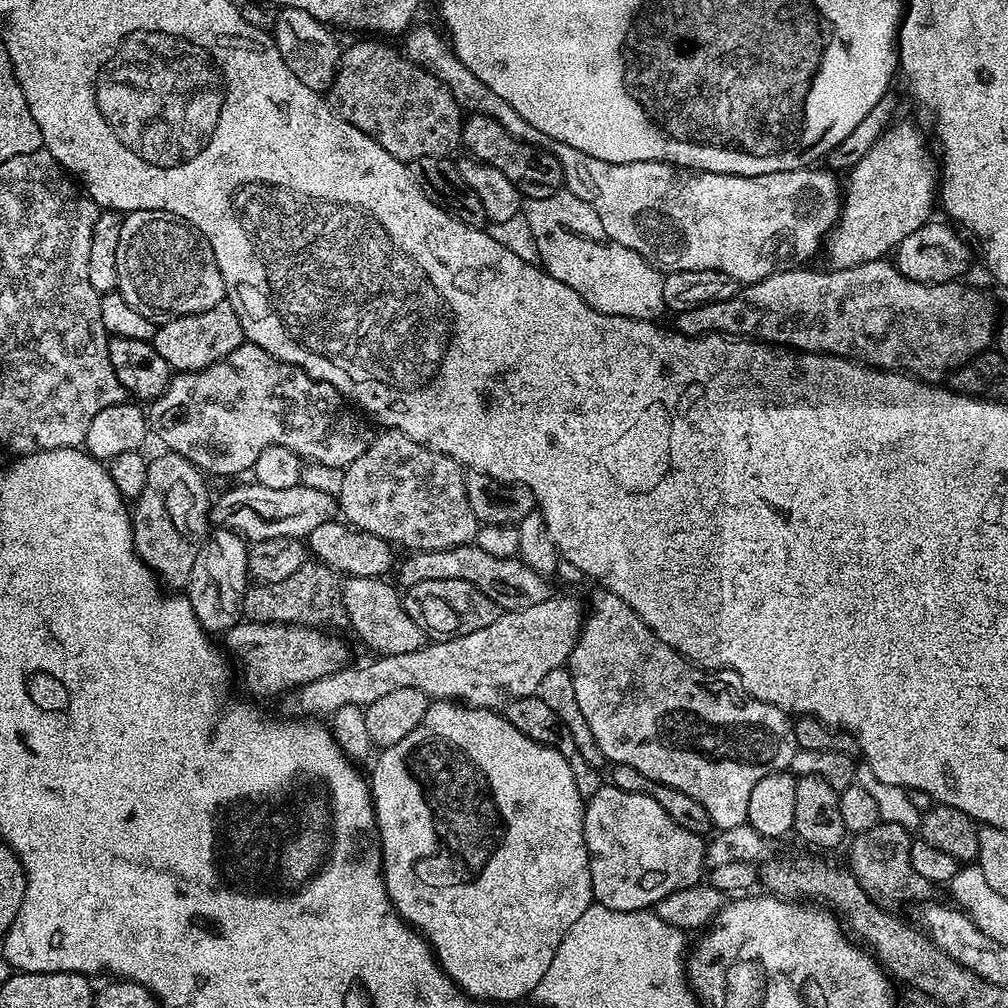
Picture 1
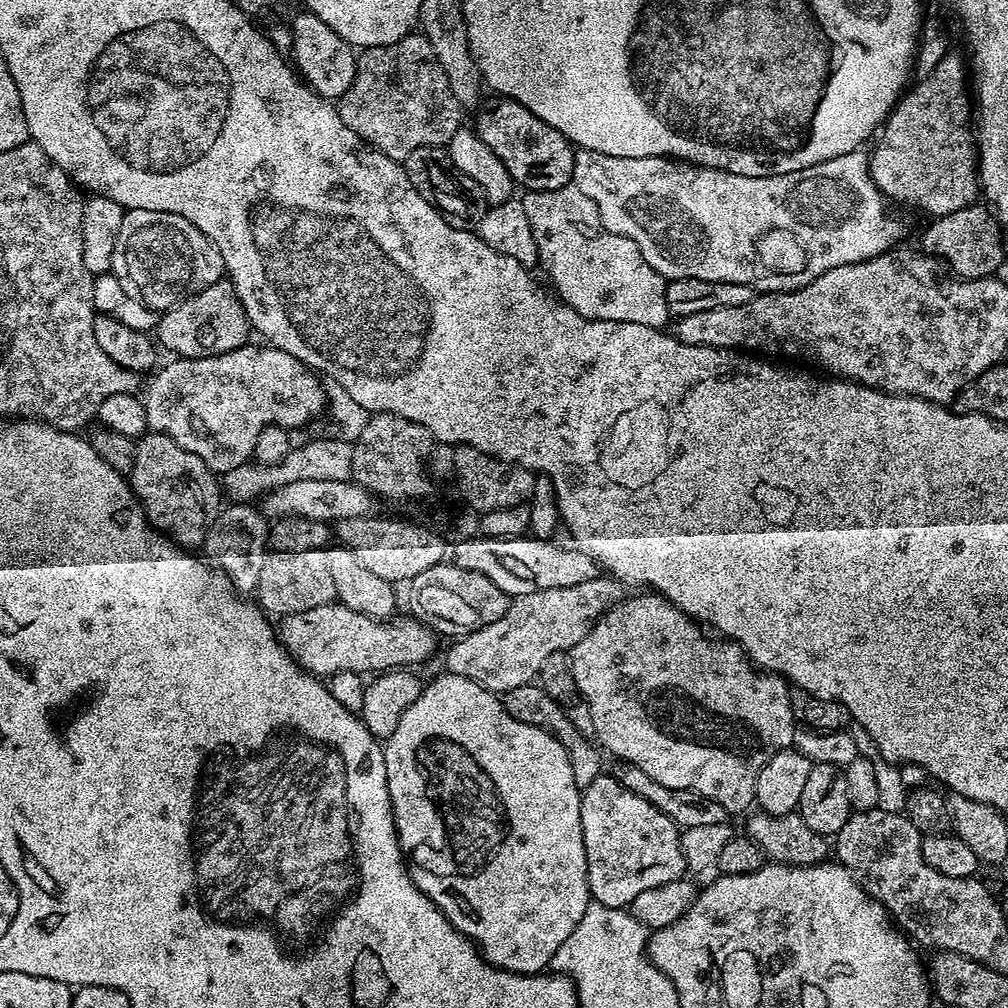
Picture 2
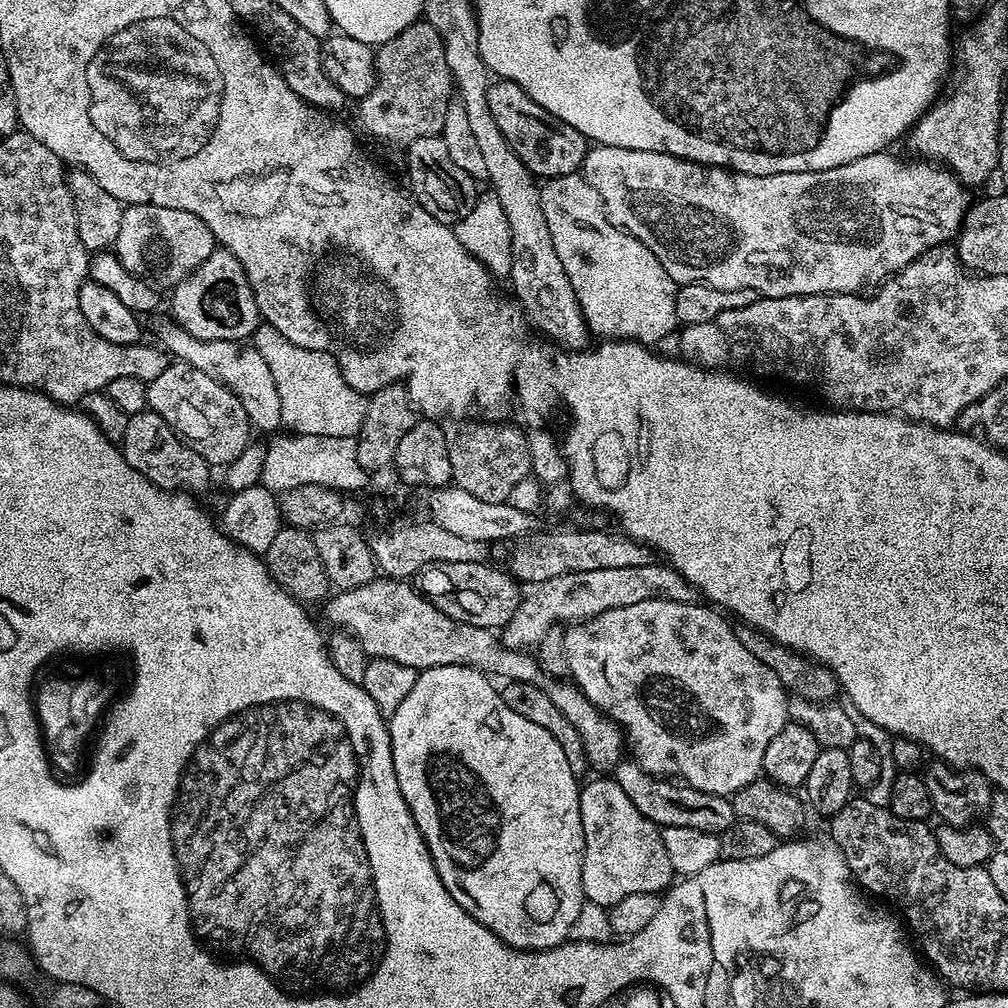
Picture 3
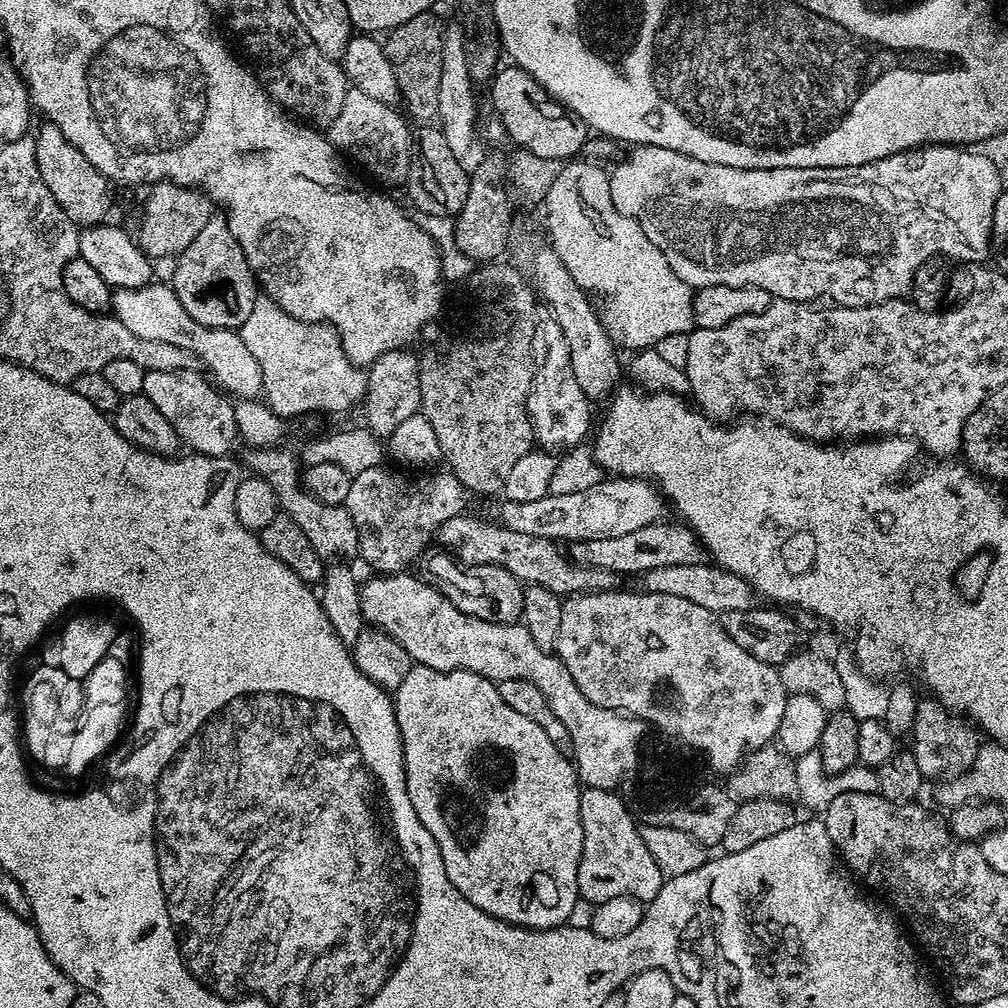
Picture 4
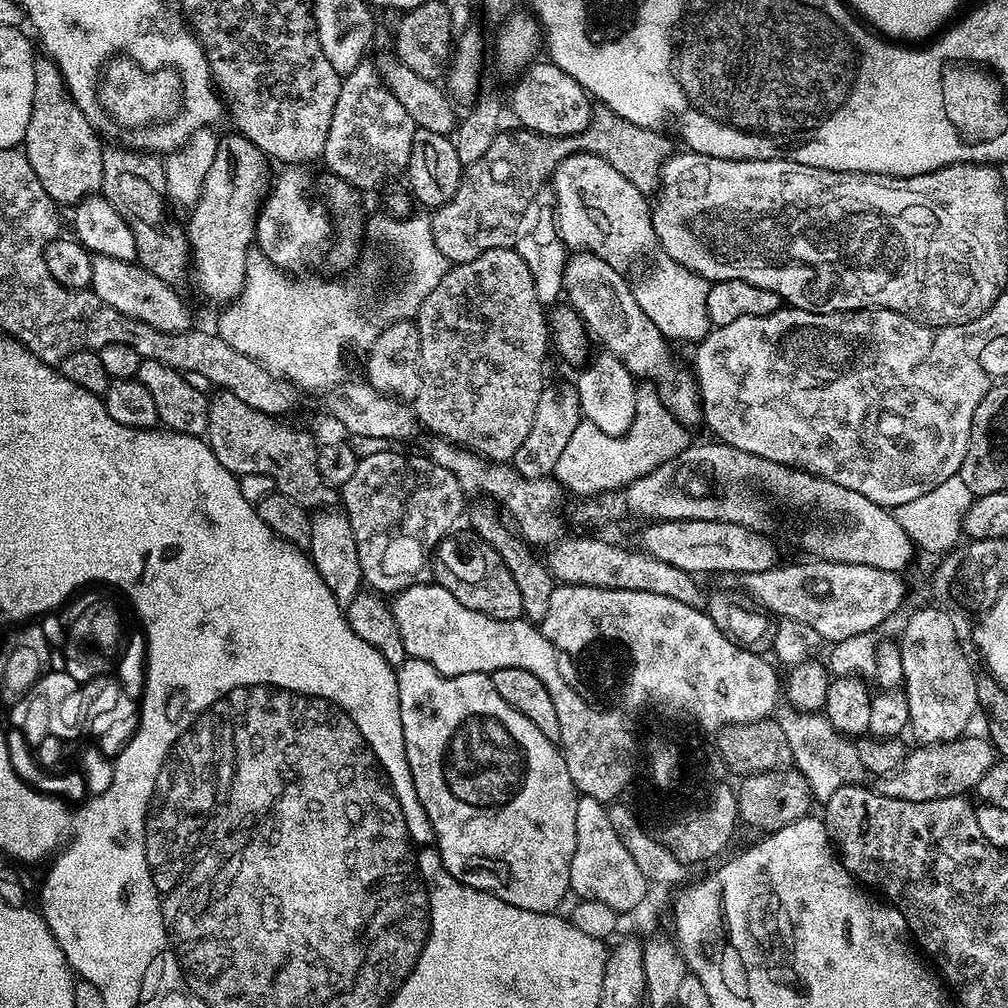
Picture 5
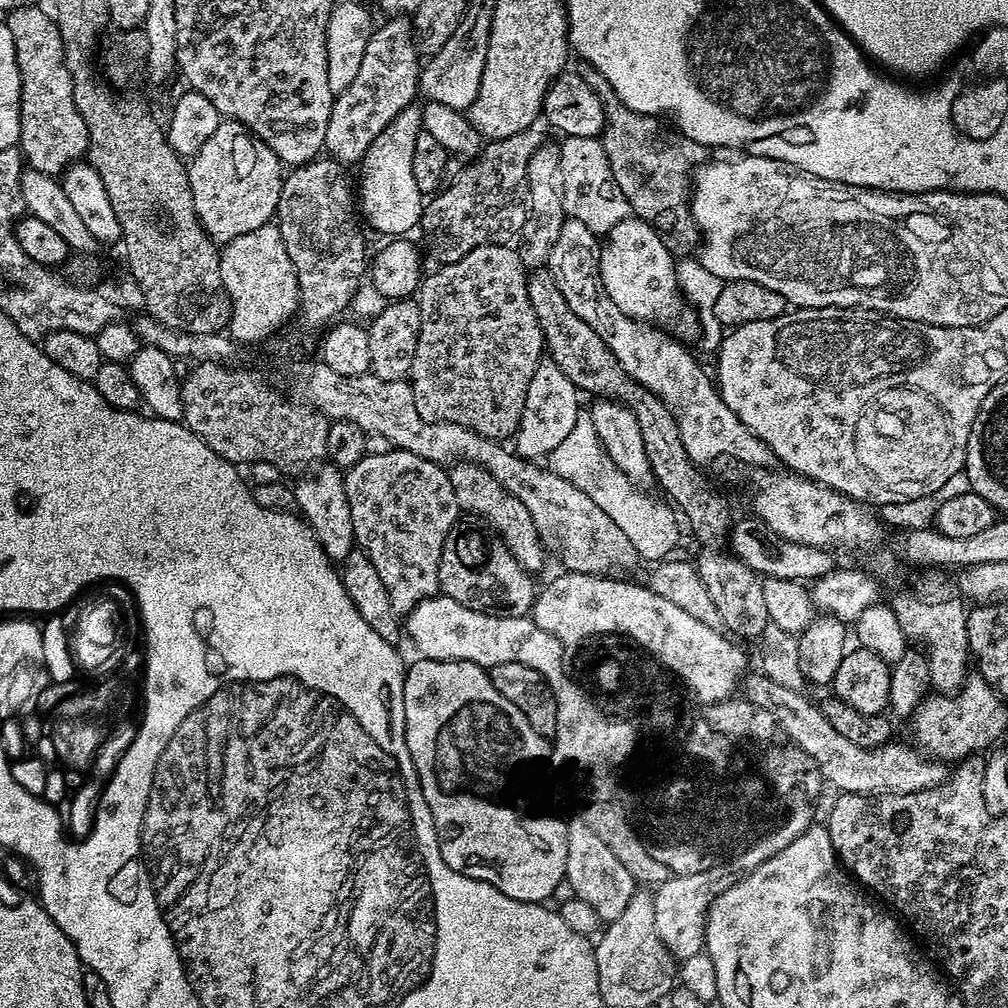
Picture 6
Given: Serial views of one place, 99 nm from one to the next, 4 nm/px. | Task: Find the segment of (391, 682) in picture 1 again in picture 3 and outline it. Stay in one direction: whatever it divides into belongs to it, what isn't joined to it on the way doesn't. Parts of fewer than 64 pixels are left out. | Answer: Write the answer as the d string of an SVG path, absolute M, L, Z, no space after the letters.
M667 562L558 574L558 578L550 578L535 585L529 592L532 593L529 596L527 593L521 599L514 618L510 618L510 622L502 630L502 639L507 648L523 649L528 646L524 644L535 646L557 625L571 626L581 620L594 618L606 610L614 610L618 606L635 606L637 602L651 600L695 604L698 600L696 589Z

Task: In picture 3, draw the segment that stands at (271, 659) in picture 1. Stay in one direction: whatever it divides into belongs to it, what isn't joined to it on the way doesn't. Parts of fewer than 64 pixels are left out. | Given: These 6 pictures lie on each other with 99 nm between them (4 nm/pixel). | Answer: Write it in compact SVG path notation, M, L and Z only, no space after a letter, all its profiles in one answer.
M377 578L366 586L337 591L327 597L323 605L324 616L333 624L333 629L349 632L369 658L390 658L394 662L402 662L402 666L417 670L465 664L467 668L476 668L493 677L505 676L503 679L508 682L521 680L538 686L546 698L550 698L550 702L554 702L554 706L566 714L570 726L578 730L582 746L586 746L589 765L597 768L600 774L608 774L615 769L625 755L626 737L620 725L595 708L582 689L576 687L575 683L548 676L540 668L540 661L535 655L528 653L527 656L527 651L507 648L493 629L470 626L442 614L442 610L435 608L427 596L410 585L403 580Z

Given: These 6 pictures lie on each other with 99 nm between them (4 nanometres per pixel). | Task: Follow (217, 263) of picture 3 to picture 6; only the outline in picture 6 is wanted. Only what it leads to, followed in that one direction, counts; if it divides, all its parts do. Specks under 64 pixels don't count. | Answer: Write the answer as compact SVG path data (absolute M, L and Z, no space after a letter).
M227 118L221 119L214 134L210 134L210 138L206 138L206 142L202 142L202 146L191 156L186 171L196 217L217 245L230 243L238 238L238 234L250 234L250 230L258 230L258 226L269 223L275 217L286 172L274 150L270 150L266 142L249 132L245 124Z

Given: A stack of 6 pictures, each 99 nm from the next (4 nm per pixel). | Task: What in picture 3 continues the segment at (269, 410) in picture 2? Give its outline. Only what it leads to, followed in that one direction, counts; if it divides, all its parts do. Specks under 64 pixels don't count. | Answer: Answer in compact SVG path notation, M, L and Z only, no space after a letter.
M172 362L158 378L147 381L147 386L148 408L158 413L209 466L232 464L248 449L250 425L242 402L226 386L214 382L214 378L206 378L202 370Z

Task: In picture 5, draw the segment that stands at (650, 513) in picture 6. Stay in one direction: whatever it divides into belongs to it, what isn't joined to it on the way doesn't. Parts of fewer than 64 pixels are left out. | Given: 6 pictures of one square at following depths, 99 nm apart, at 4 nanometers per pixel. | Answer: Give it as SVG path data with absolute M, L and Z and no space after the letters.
M640 388L636 392L634 422L627 433L622 436L608 435L589 420L581 419L555 463L553 477L563 489L569 489L580 498L621 491L661 465L671 463L673 458L688 449L694 442L694 436L689 432L665 407L659 391Z

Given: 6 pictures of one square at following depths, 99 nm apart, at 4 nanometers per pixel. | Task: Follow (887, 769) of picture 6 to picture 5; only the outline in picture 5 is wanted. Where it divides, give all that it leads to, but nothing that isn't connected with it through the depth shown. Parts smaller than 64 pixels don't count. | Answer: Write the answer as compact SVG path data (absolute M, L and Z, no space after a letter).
M966 734L949 743L923 745L909 751L903 766L890 776L881 777L876 785L881 796L904 801L937 800L942 797L965 795L975 789L986 770L996 761L995 747L987 737L972 738Z

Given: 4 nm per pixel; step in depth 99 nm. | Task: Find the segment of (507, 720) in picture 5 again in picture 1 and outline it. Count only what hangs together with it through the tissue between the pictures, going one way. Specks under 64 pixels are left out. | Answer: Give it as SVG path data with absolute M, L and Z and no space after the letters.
M437 700L429 703L422 722L418 722L418 726L414 726L414 730L410 730L410 734L406 734L406 738L402 738L402 742L383 749L379 755L376 765L372 768L372 776L370 775L370 791L372 793L372 805L376 811L376 834L380 841L380 863L384 866L384 885L388 891L390 902L396 908L396 913L428 941L442 971L469 998L481 1002L493 1000L496 1004L508 1004L511 1000L522 999L523 996L531 997L535 993L538 982L542 982L542 974L546 974L546 970L550 970L550 962L554 962L554 954L558 954L558 946L562 946L562 938L566 938L566 930L570 930L570 926L574 926L574 922L578 922L578 918L582 918L582 914L586 914L586 910L594 903L588 851L584 841L584 806L586 801L578 794L578 786L574 786L574 774L570 770L570 762L566 762L566 758L562 758L562 754L558 754L558 750L526 738L526 734L522 734L522 730L514 730L514 726L510 726L510 722L506 722L506 718L499 711L491 708L470 708L467 704L450 700Z

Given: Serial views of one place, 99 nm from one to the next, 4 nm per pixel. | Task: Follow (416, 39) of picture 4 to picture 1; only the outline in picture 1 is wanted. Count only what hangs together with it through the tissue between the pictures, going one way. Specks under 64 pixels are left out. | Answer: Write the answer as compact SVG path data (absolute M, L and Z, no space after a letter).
M360 38L357 44L352 44L343 49L340 53L340 65L336 71L336 77L330 89L330 103L332 111L338 113L346 122L350 122L354 126L358 126L358 130L365 132L370 138L374 138L374 142L378 142L378 146L382 146L382 150L386 150L390 154L394 154L394 158L411 162L418 158L438 158L439 156L448 158L453 154L452 151L457 147L461 147L460 130L462 127L462 109L458 106L458 102L454 102L454 98L450 94L450 90L438 78L434 78L434 74L430 74L422 66L418 66L414 62L410 62L399 51L396 52L392 48L387 48L384 44L375 44L375 39Z

